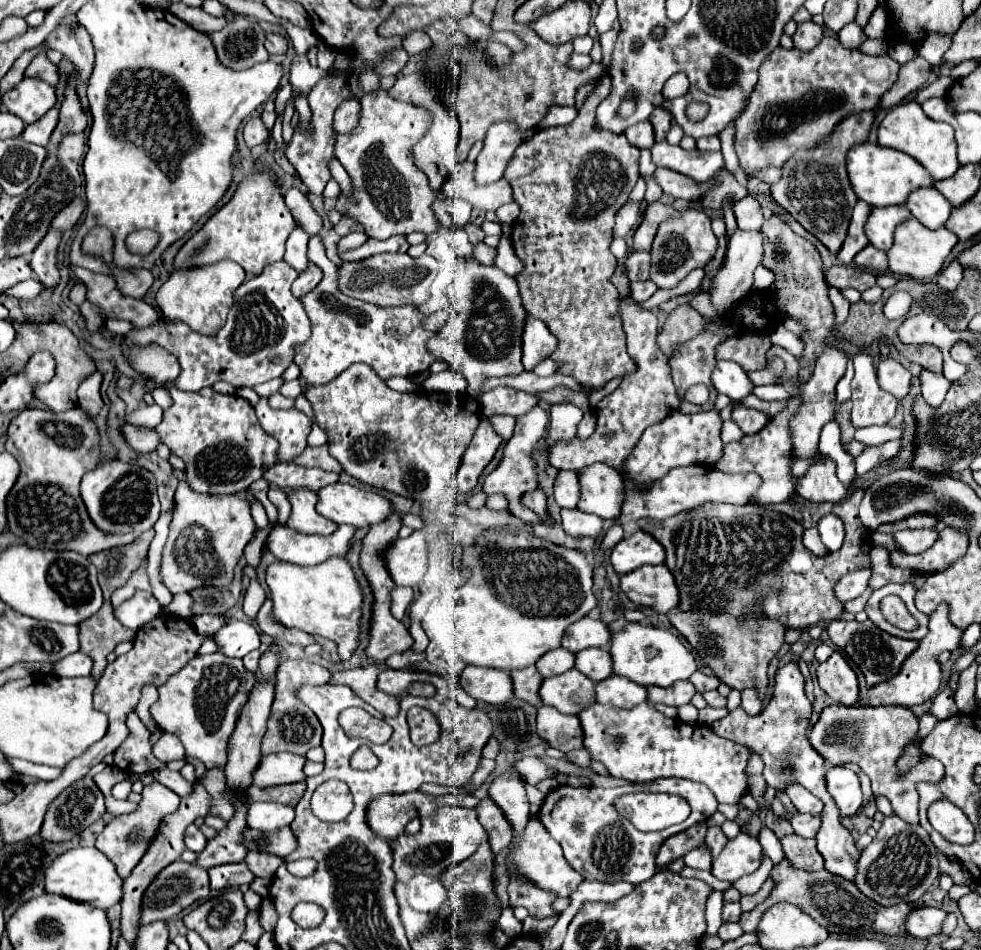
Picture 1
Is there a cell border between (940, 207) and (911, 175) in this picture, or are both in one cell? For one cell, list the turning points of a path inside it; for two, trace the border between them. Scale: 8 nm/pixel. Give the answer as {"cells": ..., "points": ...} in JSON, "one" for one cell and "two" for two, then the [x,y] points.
{"cells":"two","points":[[905,206],[905,203],[907,202],[907,199],[910,197],[911,193],[914,193],[919,189],[929,188],[933,186]]}

